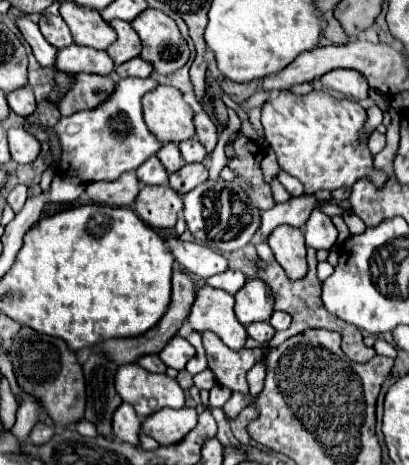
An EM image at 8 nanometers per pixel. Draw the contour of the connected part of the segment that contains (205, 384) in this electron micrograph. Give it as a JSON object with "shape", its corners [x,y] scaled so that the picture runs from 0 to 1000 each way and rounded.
{"shape":[[[511,791],[496,796],[496,800],[487,800],[487,804],[477,804],[472,817],[477,817],[477,830],[482,830],[487,839],[516,839],[516,834],[531,826],[531,822],[526,822],[526,809],[516,804]]]}

